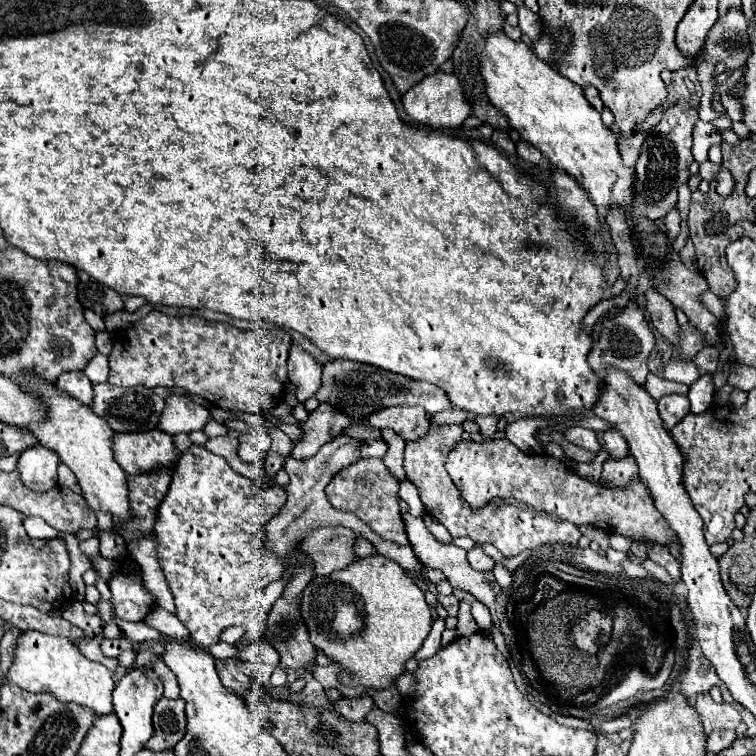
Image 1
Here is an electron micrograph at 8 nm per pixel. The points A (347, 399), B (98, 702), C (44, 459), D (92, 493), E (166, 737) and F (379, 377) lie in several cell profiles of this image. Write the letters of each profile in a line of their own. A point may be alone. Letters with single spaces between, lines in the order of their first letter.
A F
B
C
D
E

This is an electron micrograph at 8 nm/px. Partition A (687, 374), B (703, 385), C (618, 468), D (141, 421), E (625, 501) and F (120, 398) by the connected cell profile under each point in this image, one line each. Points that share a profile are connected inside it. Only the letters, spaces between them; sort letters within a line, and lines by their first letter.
A
B
C
D F
E

